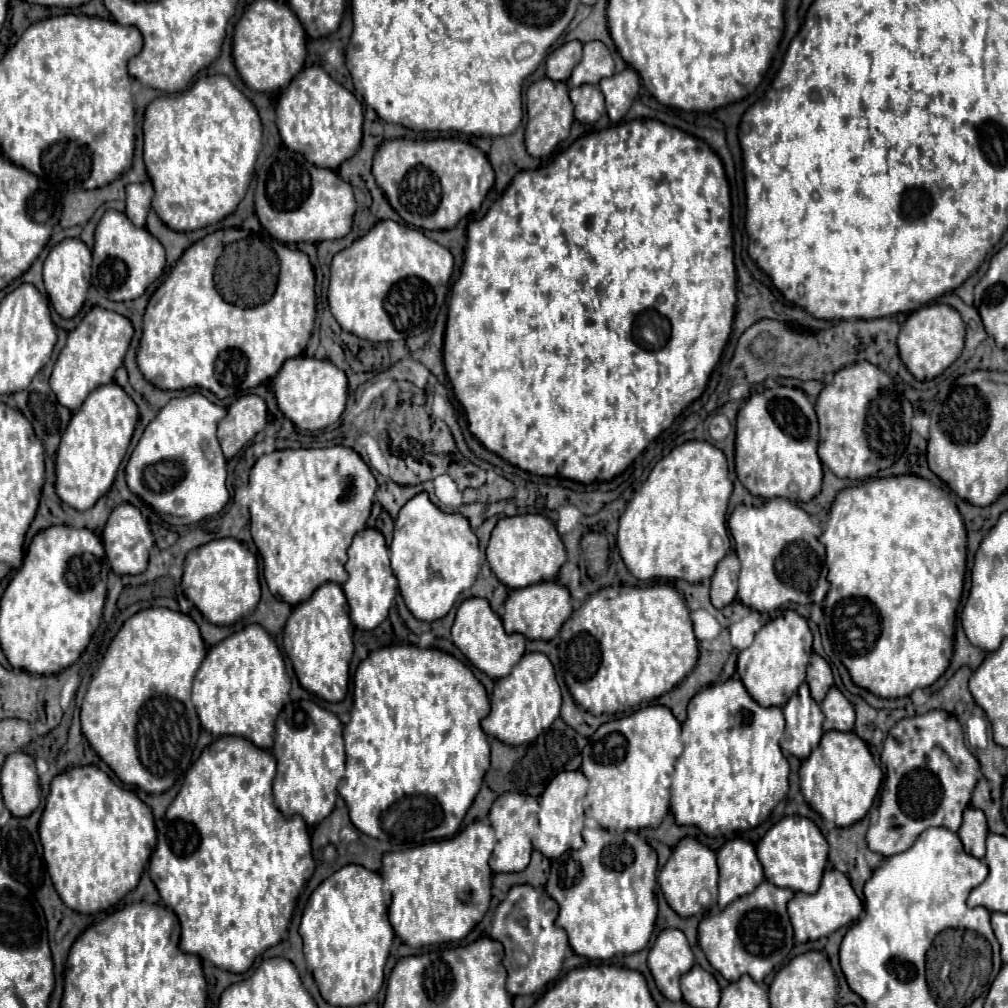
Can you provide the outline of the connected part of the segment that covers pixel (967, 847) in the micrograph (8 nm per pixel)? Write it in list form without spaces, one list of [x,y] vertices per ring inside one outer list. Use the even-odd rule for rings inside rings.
[[[968,807],[964,811],[964,821],[958,835],[964,843],[964,851],[982,859],[986,853],[986,835],[988,835],[986,815],[976,807]]]

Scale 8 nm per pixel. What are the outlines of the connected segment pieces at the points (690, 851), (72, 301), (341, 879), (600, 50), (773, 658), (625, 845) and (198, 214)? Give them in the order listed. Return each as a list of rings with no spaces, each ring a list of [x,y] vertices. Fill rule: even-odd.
[[[684,837],[672,849],[672,855],[670,855],[668,863],[660,871],[658,883],[660,883],[660,889],[662,889],[668,905],[680,917],[690,917],[690,915],[708,911],[716,903],[716,895],[718,895],[718,865],[716,865],[716,853],[710,847],[706,847],[704,843],[700,843],[698,839]],[[700,889],[708,889],[712,893],[712,901],[706,907],[698,901],[698,891]]]
[[[64,239],[48,253],[44,261],[44,285],[48,299],[60,317],[74,317],[82,309],[90,285],[90,263],[92,253],[82,239]]]
[[[354,863],[344,865],[312,891],[302,913],[300,935],[304,939],[307,968],[318,985],[318,991],[330,1005],[352,1007],[376,999],[384,983],[384,965],[394,941],[394,929],[388,921],[388,905],[390,899],[386,897],[382,875]]]
[[[588,41],[584,43],[582,61],[574,67],[568,85],[570,87],[578,87],[584,83],[596,85],[602,77],[612,73],[614,73],[614,61],[610,49],[602,41]]]
[[[786,611],[766,623],[754,637],[754,643],[738,653],[738,675],[744,687],[762,703],[762,707],[784,707],[790,695],[806,679],[806,667],[812,655],[812,633],[802,615]]]
[[[586,827],[582,835],[586,843],[582,849],[568,851],[552,861],[546,891],[560,905],[556,925],[566,931],[570,947],[582,957],[610,959],[614,955],[636,953],[648,945],[656,921],[658,905],[654,897],[654,885],[658,871],[658,853],[634,831],[608,831],[602,827]]]
[[[208,75],[184,93],[150,101],[144,113],[144,163],[154,185],[152,209],[174,231],[218,223],[242,201],[260,151],[258,111],[226,75]]]

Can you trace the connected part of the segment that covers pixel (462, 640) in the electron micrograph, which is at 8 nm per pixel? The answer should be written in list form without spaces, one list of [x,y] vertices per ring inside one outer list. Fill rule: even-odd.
[[[470,597],[460,603],[454,625],[452,625],[452,641],[470,659],[474,667],[484,671],[492,679],[500,679],[502,675],[508,675],[514,663],[518,663],[518,659],[526,651],[524,649],[526,637],[522,633],[508,635],[502,627],[502,619],[492,611],[490,601],[482,597]]]

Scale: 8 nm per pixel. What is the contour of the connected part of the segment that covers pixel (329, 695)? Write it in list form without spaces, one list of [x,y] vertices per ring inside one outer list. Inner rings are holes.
[[[338,583],[320,585],[308,601],[304,601],[304,603],[300,603],[292,609],[292,615],[288,617],[286,627],[284,627],[284,651],[290,657],[294,671],[296,671],[296,677],[306,691],[314,693],[320,699],[332,701],[332,703],[342,701],[346,697],[348,669],[350,669],[350,659],[352,659],[352,653],[354,653],[350,631],[352,631],[352,625],[350,625],[350,617],[348,617],[346,597],[344,597],[344,591]]]

